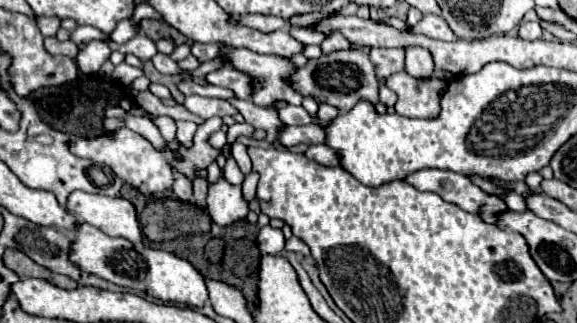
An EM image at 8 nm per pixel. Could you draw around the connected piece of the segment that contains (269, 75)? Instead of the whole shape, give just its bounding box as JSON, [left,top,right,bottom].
[192,44,302,108]

